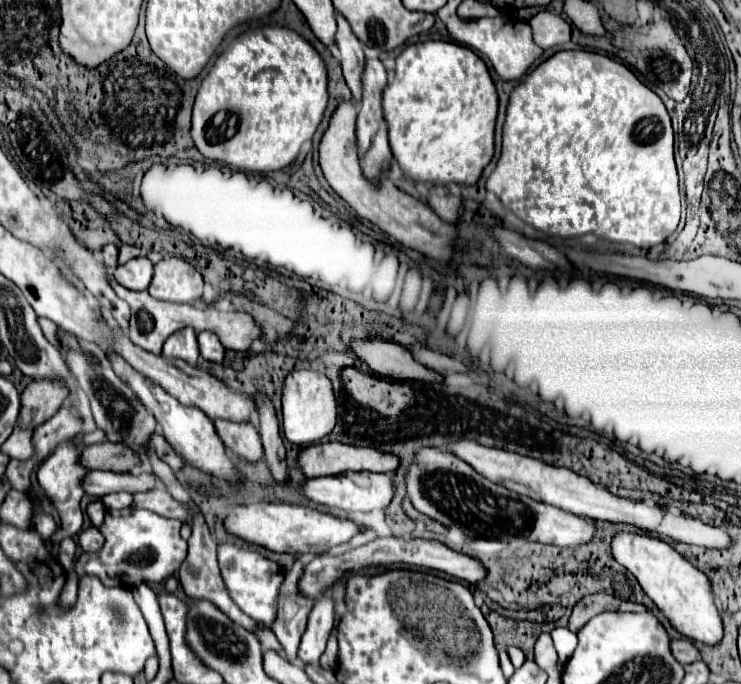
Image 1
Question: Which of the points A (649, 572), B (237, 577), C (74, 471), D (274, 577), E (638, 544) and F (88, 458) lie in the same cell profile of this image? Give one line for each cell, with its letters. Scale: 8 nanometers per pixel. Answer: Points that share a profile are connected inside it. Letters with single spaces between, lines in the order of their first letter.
A E
B D
C
F

